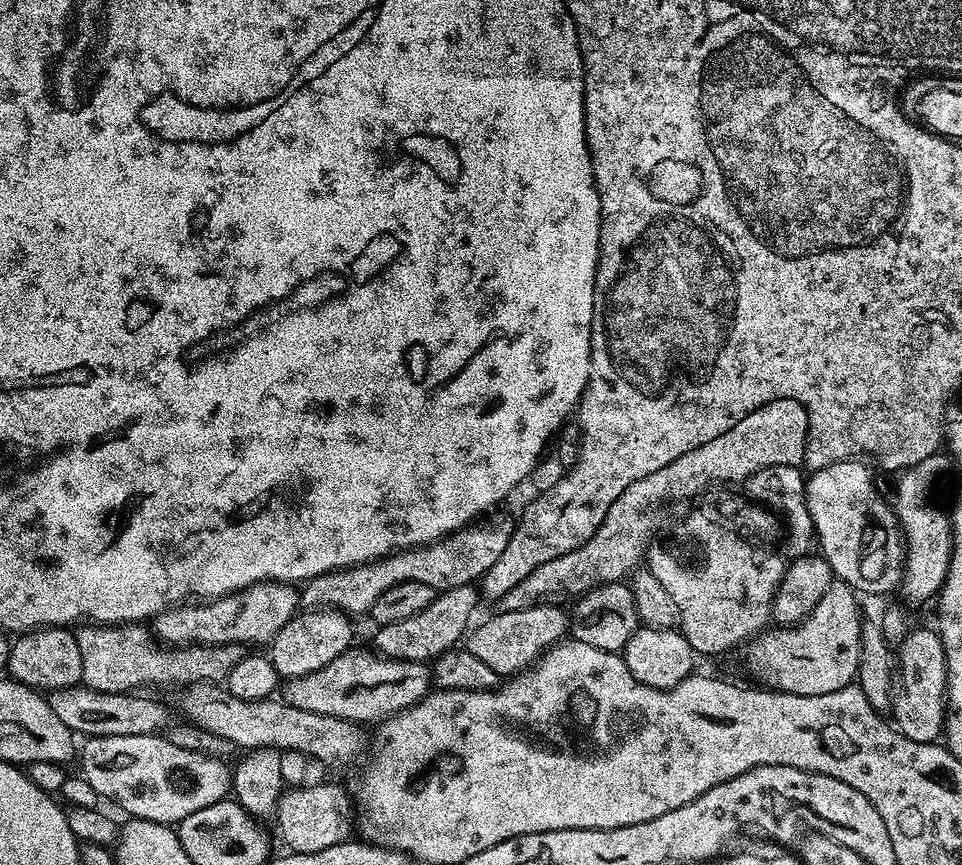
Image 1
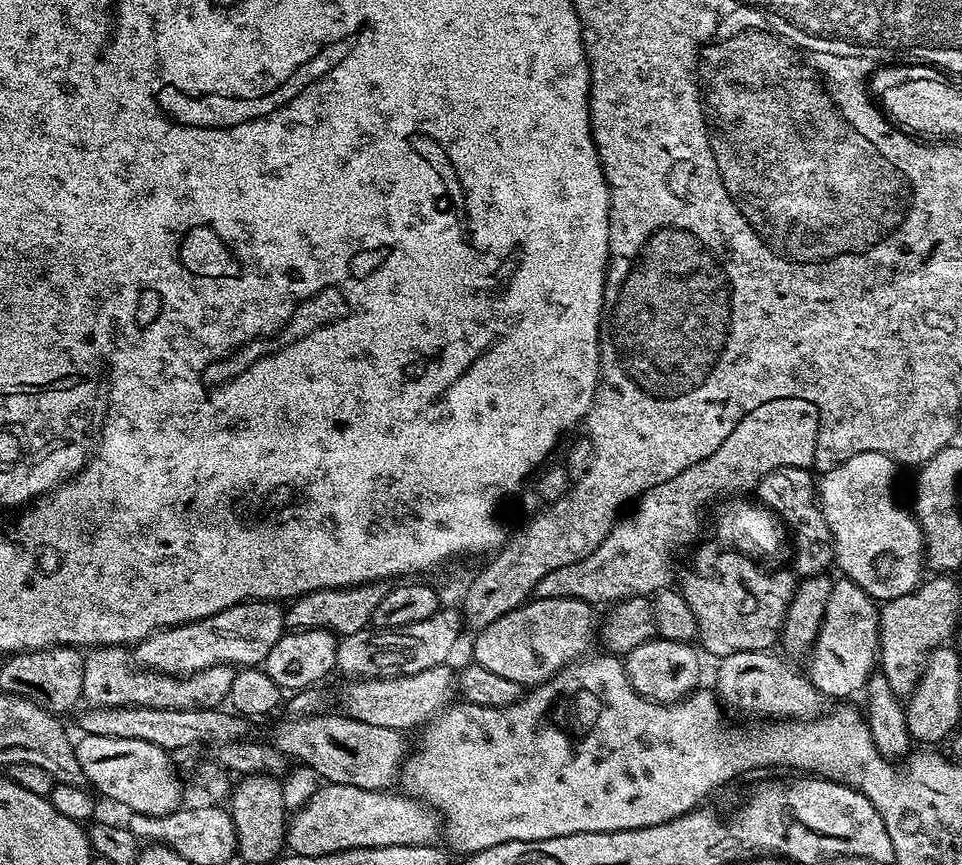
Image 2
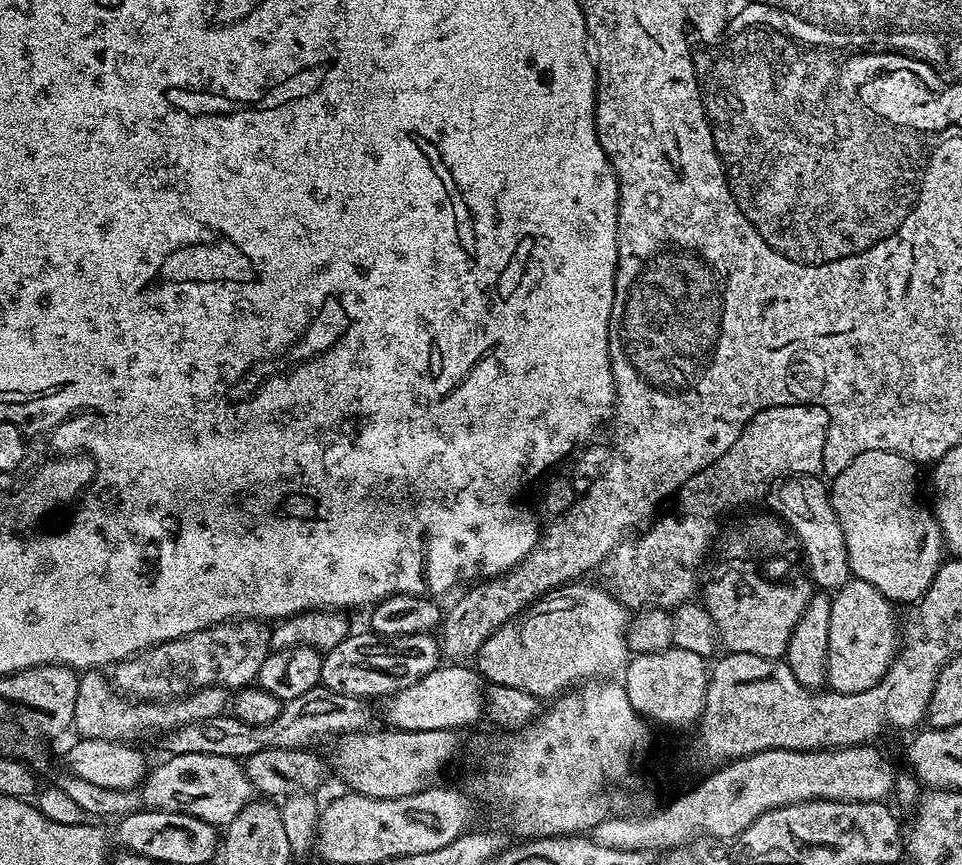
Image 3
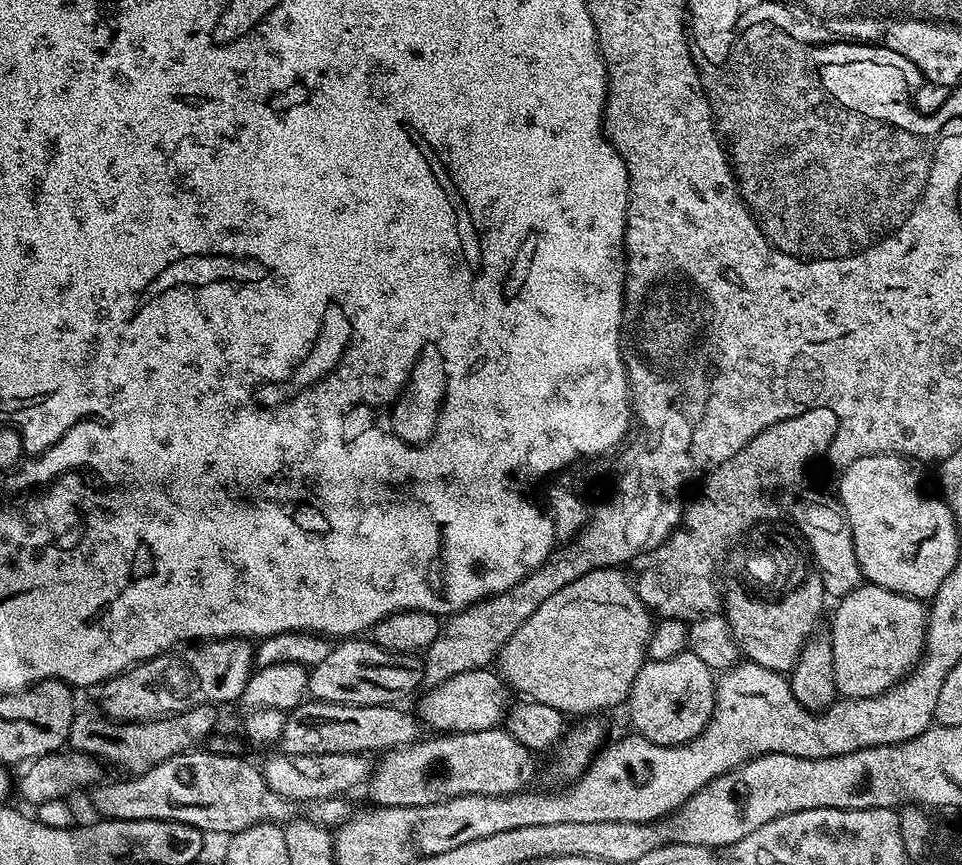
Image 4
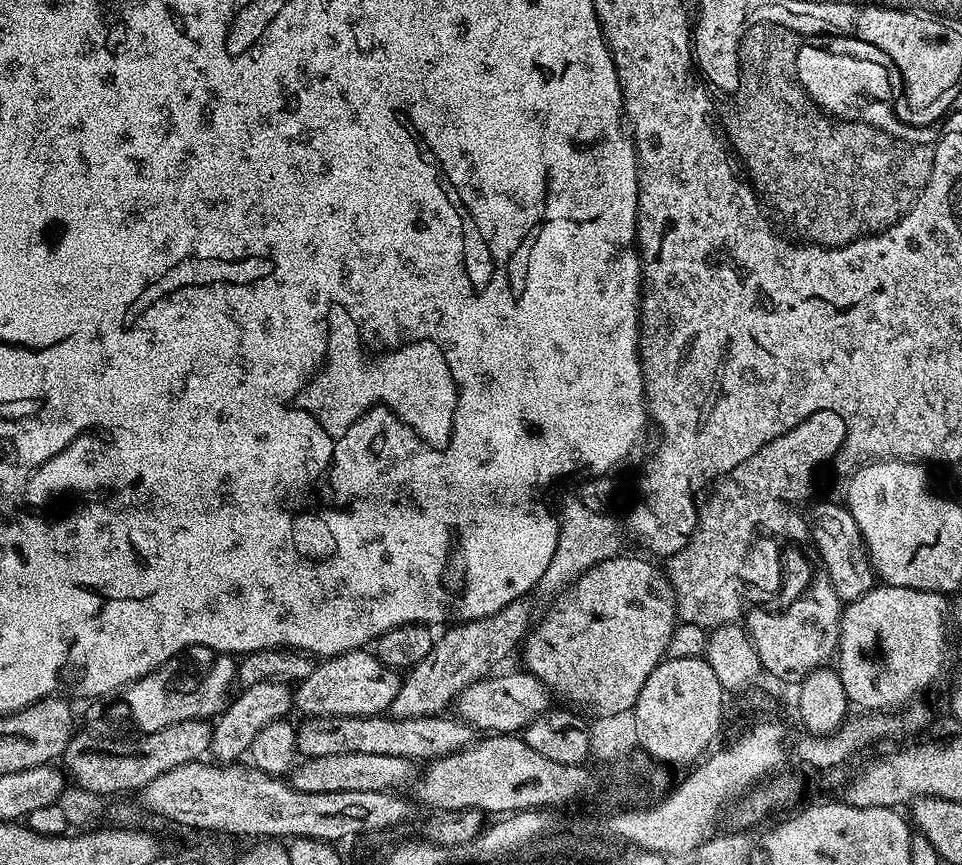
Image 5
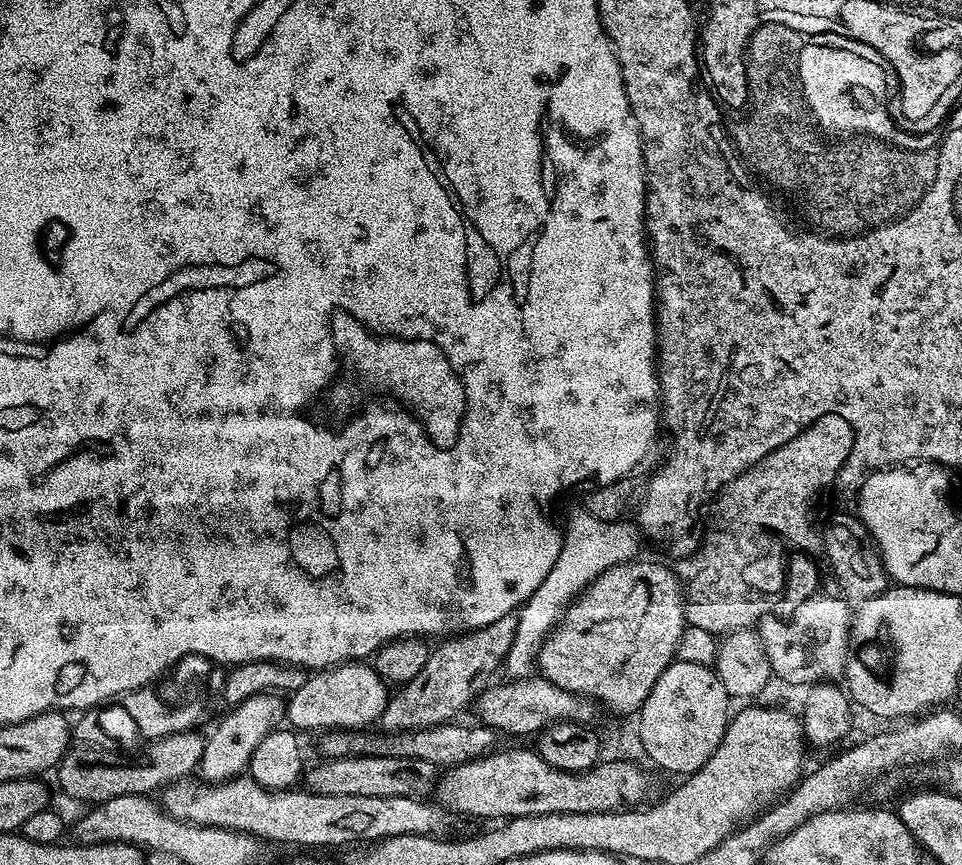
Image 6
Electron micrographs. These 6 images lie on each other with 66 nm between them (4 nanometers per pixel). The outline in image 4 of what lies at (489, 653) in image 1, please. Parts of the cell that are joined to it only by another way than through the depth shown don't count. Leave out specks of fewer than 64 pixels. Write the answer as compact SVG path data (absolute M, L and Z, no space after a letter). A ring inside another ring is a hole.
M620 566L610 568L596 568L590 574L586 574L582 578L578 578L574 582L570 582L566 586L562 586L562 590L558 590L558 594L550 594L550 598L546 598L546 602L542 602L542 606L538 606L538 610L534 610L534 614L530 614L530 618L526 618L526 622L522 622L522 626L518 626L518 630L514 630L514 634L510 634L510 638L500 647L498 657L498 675L509 689L521 692L521 697L529 700L537 700L546 706L554 706L554 710L571 714L574 712L578 717L583 717L587 714L600 714L603 708L616 708L625 703L630 694L630 690L634 686L634 678L638 678L638 670L646 662L648 654L648 643L652 637L654 627L653 613L642 602L642 598L636 592L636 585L624 573L625 569Z

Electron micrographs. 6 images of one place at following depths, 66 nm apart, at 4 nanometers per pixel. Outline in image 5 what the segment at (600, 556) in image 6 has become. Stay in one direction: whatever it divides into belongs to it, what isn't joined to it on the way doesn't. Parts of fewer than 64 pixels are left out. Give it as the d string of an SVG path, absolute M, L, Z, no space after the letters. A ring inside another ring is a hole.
M572 498L568 505L564 504L558 512L560 521L560 537L554 550L554 558L550 558L550 566L546 566L546 574L542 574L539 591L559 594L577 580L588 568L598 562L617 555L620 548L620 528L616 520L604 512L595 512L584 508L579 498Z

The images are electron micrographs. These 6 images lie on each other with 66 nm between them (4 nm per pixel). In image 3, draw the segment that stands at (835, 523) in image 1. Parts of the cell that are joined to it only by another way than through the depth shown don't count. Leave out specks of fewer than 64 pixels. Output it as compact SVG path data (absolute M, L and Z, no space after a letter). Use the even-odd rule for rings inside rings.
M866 450L858 454L852 463L841 467L830 484L832 509L842 526L846 538L846 550L850 558L850 570L855 579L870 582L888 600L915 605L926 594L934 581L941 564L946 560L944 535L940 523L927 507L916 501L917 465L897 452L886 450Z

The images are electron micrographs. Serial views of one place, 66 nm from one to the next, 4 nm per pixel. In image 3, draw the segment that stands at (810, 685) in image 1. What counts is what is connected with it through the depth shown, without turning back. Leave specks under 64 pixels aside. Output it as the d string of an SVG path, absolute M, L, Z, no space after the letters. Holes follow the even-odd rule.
M850 579L832 596L830 610L830 646L828 647L828 683L833 692L854 694L870 690L886 674L901 646L902 628L896 624L893 601L888 600L870 582Z

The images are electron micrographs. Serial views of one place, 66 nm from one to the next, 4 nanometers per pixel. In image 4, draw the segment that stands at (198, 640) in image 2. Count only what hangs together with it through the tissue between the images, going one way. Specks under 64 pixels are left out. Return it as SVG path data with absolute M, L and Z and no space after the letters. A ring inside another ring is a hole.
M225 638L200 642L195 647L180 646L175 650L163 652L160 656L155 656L153 660L144 660L140 664L135 664L133 668L127 668L114 678L105 680L98 688L98 693L100 692L98 708L105 717L117 722L143 722L184 712L199 704L221 706L220 704L228 704L231 700L239 701L243 697L246 682L252 677L253 671L254 648L247 639Z

